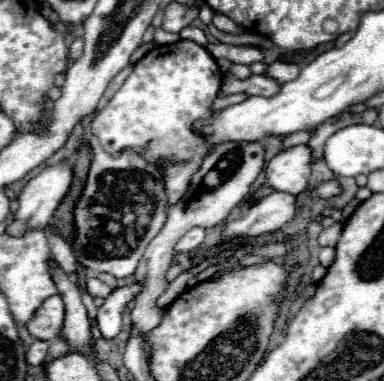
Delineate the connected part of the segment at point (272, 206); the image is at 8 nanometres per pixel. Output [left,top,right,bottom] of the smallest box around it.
[224,191,296,237]

